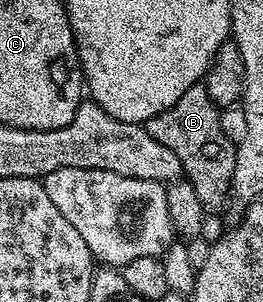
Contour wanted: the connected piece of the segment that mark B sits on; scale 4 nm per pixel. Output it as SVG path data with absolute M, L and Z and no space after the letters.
M203 82L194 84L170 109L162 109L146 124L150 137L158 141L158 145L166 145L178 157L187 182L196 184L197 188L216 187L216 199L220 205L227 204L228 190L234 177L234 161L236 160L236 144L227 139L220 120L221 108L217 107Z

